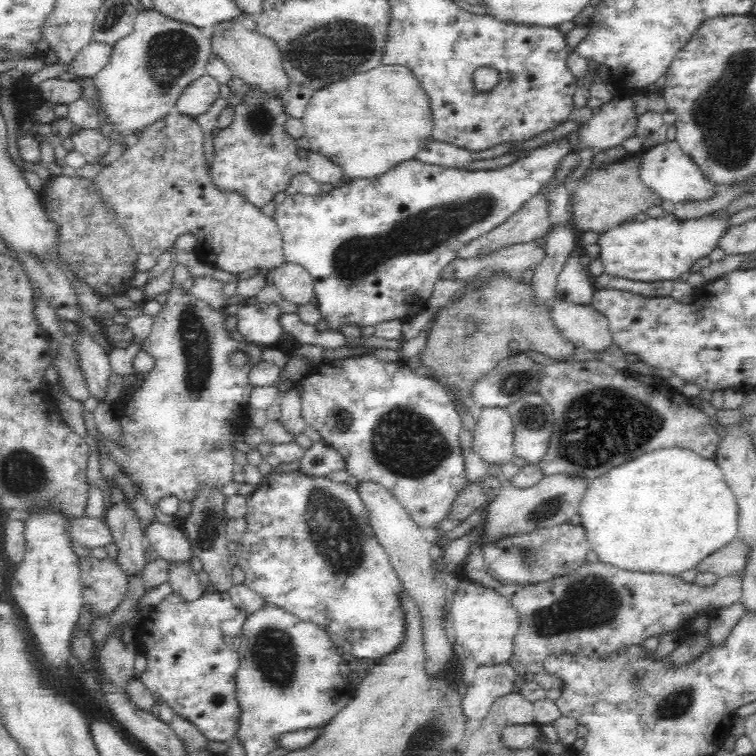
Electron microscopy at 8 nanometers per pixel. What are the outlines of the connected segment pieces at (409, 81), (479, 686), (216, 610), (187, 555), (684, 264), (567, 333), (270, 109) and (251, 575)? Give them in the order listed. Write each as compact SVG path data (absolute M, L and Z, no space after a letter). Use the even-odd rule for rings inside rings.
M378 66L374 70L366 70L366 72L360 72L360 74L354 74L350 78L344 78L344 80L338 80L338 82L331 82L326 86L320 87L320 90L315 90L304 108L302 113L302 122L305 126L304 136L309 140L310 151L316 151L329 158L332 162L342 167L344 176L347 178L360 177L368 178L378 176L386 172L391 166L398 164L399 162L412 159L414 153L419 151L422 146L430 139L430 133L433 127L431 108L429 107L428 97L424 92L424 89L418 84L418 81L414 78L414 75L410 70L403 66Z
M509 663L478 666L476 678L470 684L468 692L459 700L465 722L481 721L499 696L514 690L516 678L516 672Z
M173 592L158 605L148 610L143 627L136 631L136 639L144 644L147 670L140 674L141 682L152 692L155 700L168 702L178 712L196 723L206 739L224 741L237 730L238 703L236 702L234 674L239 665L241 626L245 612L231 601L226 592L203 593L202 598L186 602Z
M159 521L147 529L146 543L152 545L160 558L174 566L186 566L194 560L192 543L183 530Z
M732 212L711 213L699 218L680 220L673 213L664 213L662 216L647 216L644 220L636 217L623 220L606 230L600 231L597 245L604 272L612 276L619 276L635 281L652 282L653 280L678 278L684 272L689 272L697 258L709 255L721 241L722 236L732 226Z
M555 298L547 315L564 338L582 348L601 349L612 341L606 317L591 304Z
M248 86L241 92L241 99L236 106L233 106L233 119L226 128L213 136L213 158L210 161L213 170L214 182L222 189L236 189L246 194L251 202L263 207L274 199L275 194L285 192L289 185L290 177L293 174L306 170L305 158L298 157L296 139L286 131L286 121L289 117L288 103L284 93L280 91L268 91L261 86Z
M298 472L290 474L266 475L262 482L256 486L252 496L247 498L246 520L248 521L246 533L236 541L237 564L245 572L243 582L254 594L261 596L265 603L274 604L298 616L303 621L317 624L338 646L340 652L352 654L355 661L366 660L369 668L377 666L378 662L396 654L406 642L406 609L402 603L404 587L400 584L397 574L389 561L383 546L375 538L373 529L369 524L369 510L366 508L358 491L348 486L347 483L338 483L328 480L326 476L312 477L300 475Z

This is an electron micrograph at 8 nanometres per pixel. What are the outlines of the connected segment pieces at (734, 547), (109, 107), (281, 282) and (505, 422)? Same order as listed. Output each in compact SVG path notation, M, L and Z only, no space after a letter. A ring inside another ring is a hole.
M734 540L697 560L693 569L700 572L710 571L720 576L732 571L741 572L744 563L744 547Z
M154 10L140 11L133 29L113 45L106 66L88 78L93 88L93 98L98 106L99 128L107 140L106 150L95 160L95 163L106 166L120 158L125 148L135 140L141 130L175 111L177 100L186 87L207 74L206 64L211 54L210 39L206 29L168 18Z
M284 261L270 270L269 279L286 302L306 304L315 296L314 279L301 264Z
M483 407L474 422L470 452L476 454L488 468L502 467L515 456L512 432L510 417L502 408Z

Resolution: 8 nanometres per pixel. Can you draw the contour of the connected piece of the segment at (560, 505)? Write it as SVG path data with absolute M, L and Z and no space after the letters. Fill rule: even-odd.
M556 475L542 477L530 488L502 487L502 492L482 506L483 519L478 525L479 544L494 545L507 537L531 534L536 530L548 529L563 524L577 514L580 497L586 488L586 480Z

